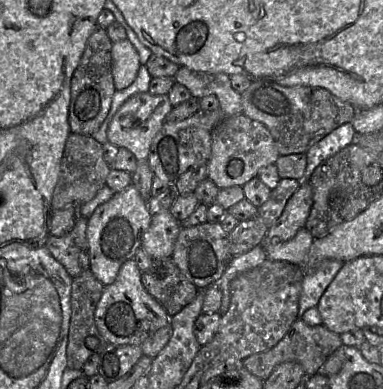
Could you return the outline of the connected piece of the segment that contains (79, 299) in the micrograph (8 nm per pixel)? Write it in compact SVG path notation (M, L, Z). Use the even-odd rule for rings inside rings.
M90 270L73 278L71 286L71 319L66 348L67 368L82 370L84 363L94 355L101 355L109 343L100 334L95 323L96 306L102 296L104 285Z

